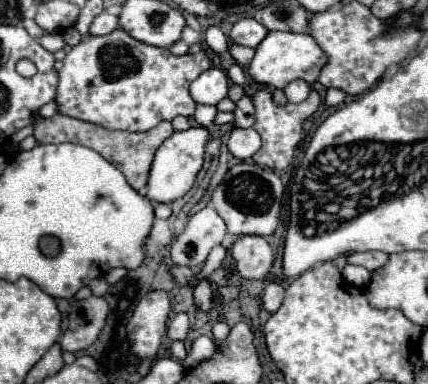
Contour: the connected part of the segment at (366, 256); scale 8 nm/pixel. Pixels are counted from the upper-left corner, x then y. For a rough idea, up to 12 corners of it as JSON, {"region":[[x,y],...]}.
{"region":[[384,252],[350,254],[348,262],[378,270],[388,262]]}

